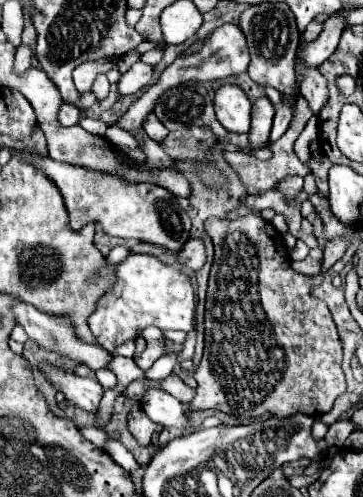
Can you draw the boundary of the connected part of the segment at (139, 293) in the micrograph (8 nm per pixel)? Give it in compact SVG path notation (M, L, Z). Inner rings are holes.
M133 253L117 269L117 285L111 293L101 297L95 313L89 317L89 327L97 341L113 351L127 339L135 339L147 325L159 329L181 329L185 333L195 329L195 291L185 271L161 263L153 255Z

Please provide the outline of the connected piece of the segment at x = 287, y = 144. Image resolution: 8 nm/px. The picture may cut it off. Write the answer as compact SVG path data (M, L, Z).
M299 97L297 105L295 105L295 113L293 113L293 121L289 125L289 129L285 131L285 135L281 139L277 139L275 143L271 143L271 151L273 151L273 157L267 159L267 161L259 161L255 155L251 153L225 153L225 159L237 169L237 173L241 175L241 181L245 183L247 191L249 193L263 193L267 189L273 189L281 179L291 176L305 177L310 173L309 167L299 161L299 157L295 155L293 151L293 145L295 145L295 139L299 137L299 133L303 131L305 123L311 119L311 111L307 109L307 103L303 101L303 97Z

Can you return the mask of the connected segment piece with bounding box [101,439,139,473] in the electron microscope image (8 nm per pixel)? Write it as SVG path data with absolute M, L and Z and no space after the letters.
M115 439L105 441L105 445L101 447L101 451L107 453L117 465L121 465L121 467L123 467L125 471L129 471L129 473L133 473L133 471L139 469L139 465L137 465L137 461L133 459L133 455L131 455L119 441L115 441Z

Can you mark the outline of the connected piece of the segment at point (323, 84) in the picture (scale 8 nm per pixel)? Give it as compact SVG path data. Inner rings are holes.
M311 69L311 73L307 73L307 77L303 77L300 94L305 97L305 101L309 103L309 109L317 117L319 111L329 103L327 79L317 69Z

